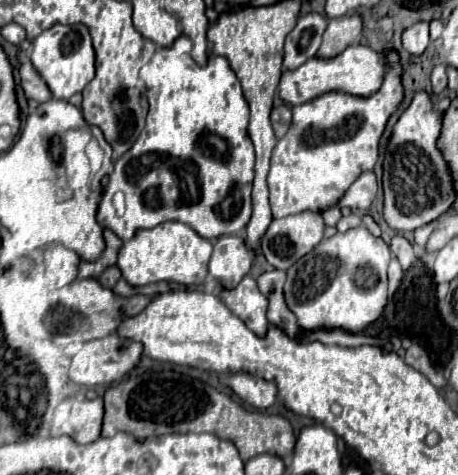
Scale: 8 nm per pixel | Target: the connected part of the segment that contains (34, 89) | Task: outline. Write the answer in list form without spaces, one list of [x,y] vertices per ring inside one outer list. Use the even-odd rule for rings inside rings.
[[[20,47],[20,61],[22,61],[22,67],[20,67],[20,77],[22,77],[22,87],[24,87],[24,93],[28,99],[34,99],[34,101],[50,101],[50,89],[46,89],[46,83],[42,81],[42,77],[38,77],[38,71],[34,69],[34,65],[30,65],[30,59],[26,55],[26,49],[28,47]]]

